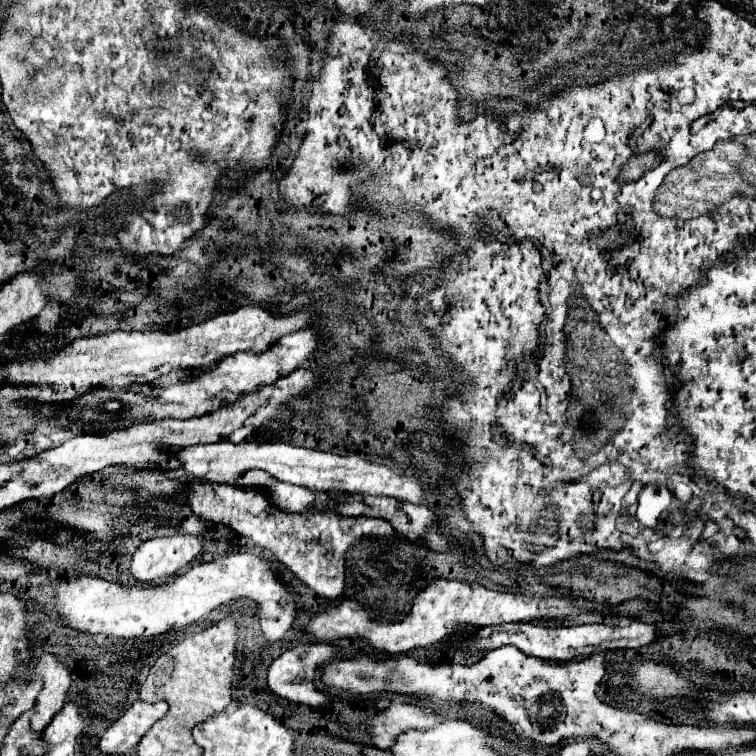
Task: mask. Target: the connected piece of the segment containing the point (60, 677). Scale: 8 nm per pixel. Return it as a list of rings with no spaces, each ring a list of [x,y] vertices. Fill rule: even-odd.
[[[42,652],[32,674],[42,678],[42,690],[34,702],[36,710],[30,718],[30,726],[32,730],[42,732],[64,706],[64,698],[70,688],[70,670],[60,658]]]

